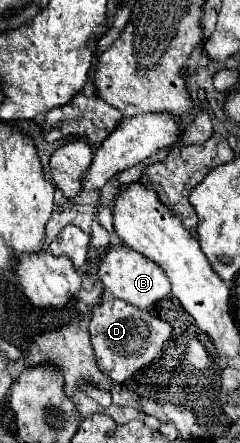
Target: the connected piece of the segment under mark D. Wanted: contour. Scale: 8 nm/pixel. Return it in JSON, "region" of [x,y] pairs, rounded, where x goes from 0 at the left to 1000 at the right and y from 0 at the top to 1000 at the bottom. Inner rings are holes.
{"region":[[[438,677],[429,686],[396,691],[379,704],[371,749],[379,749],[379,772],[396,786],[413,835],[479,862],[521,862],[571,835],[671,808],[688,777],[721,758],[721,745],[696,727],[638,713],[621,700],[579,700],[513,677]]]}

